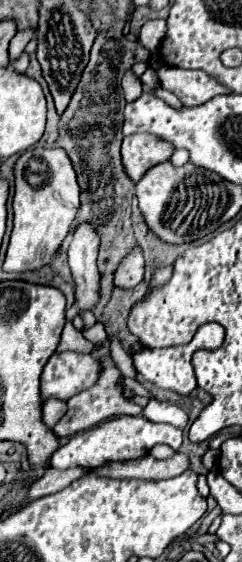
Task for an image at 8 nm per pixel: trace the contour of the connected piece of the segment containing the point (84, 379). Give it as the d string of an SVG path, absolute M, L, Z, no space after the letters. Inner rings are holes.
M64 351L54 353L42 371L42 399L58 397L68 401L76 393L92 387L100 377L100 363L92 355Z

